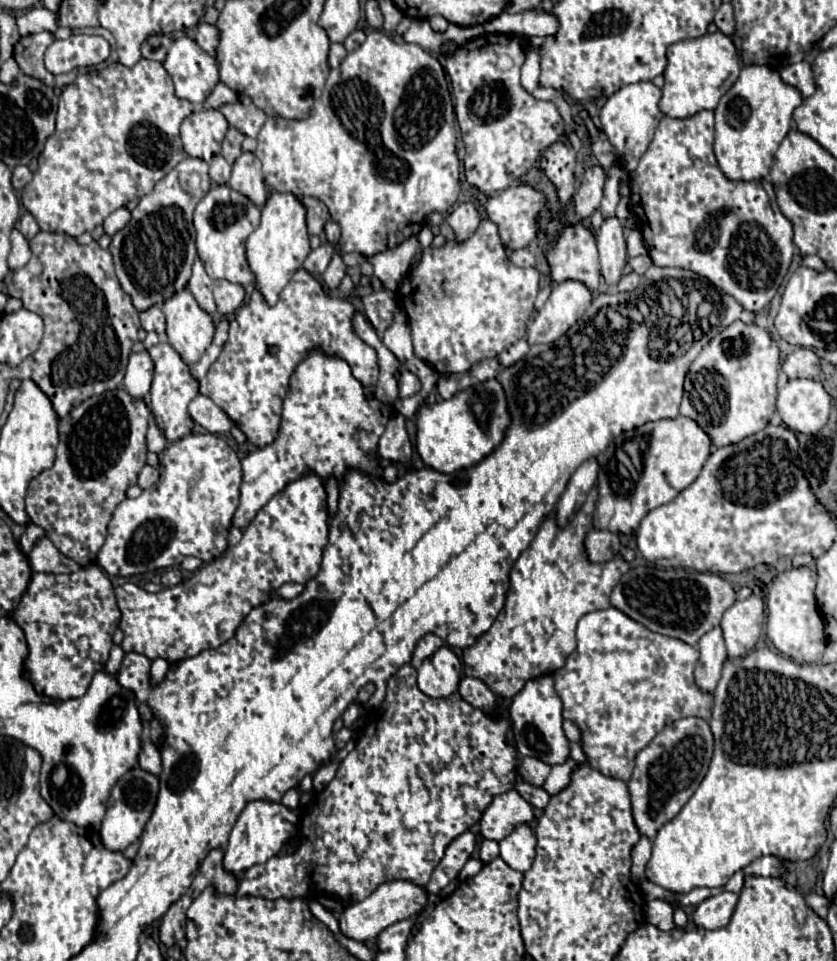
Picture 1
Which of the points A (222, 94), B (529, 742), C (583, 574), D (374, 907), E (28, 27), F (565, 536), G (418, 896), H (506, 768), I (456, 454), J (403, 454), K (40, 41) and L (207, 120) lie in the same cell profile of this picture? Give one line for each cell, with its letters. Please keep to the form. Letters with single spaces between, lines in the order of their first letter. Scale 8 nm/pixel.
A
B
C F
D G
E
H
I
J
K
L

